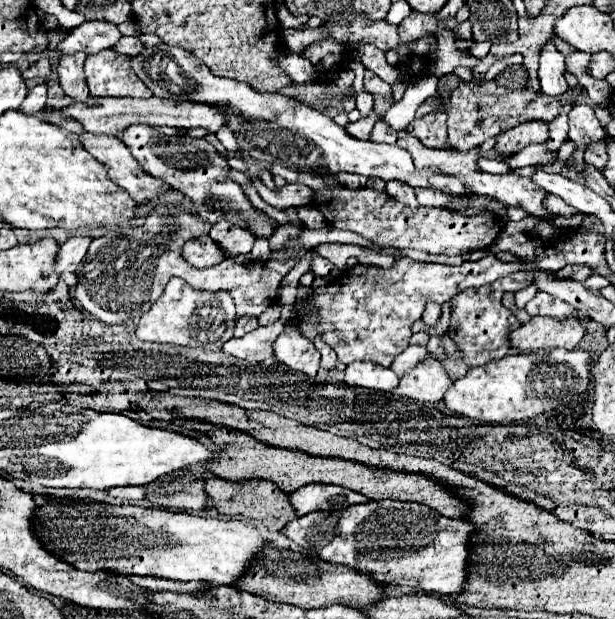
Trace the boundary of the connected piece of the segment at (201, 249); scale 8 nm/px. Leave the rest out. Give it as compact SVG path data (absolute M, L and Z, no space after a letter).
M209 234L189 240L183 246L183 256L195 268L209 268L209 266L215 266L215 264L221 264L223 260L227 260L227 254L223 252L223 248L219 248L219 244L215 244L215 240L211 240Z

